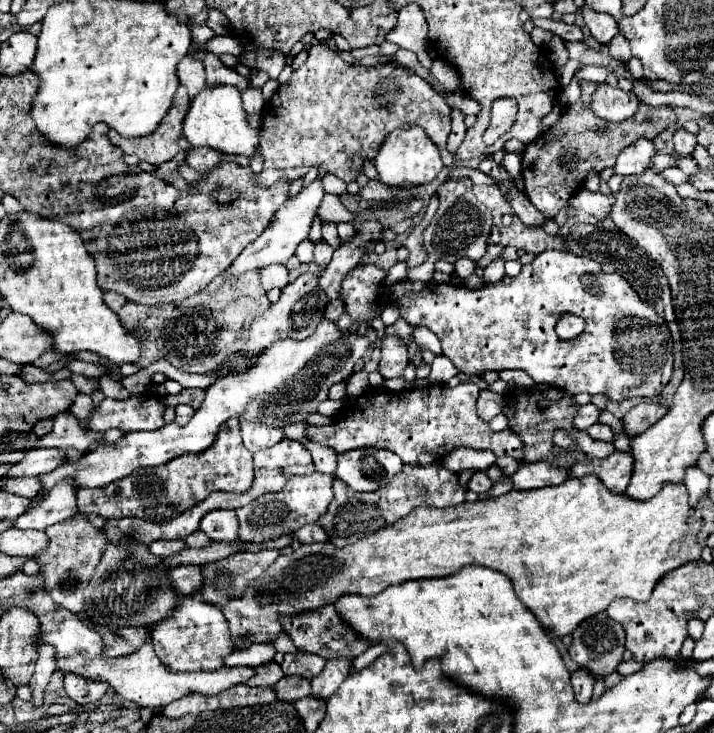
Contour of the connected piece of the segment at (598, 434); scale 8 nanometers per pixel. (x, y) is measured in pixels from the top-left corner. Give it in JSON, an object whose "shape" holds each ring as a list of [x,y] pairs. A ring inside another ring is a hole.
{"shape":[[[594,424],[594,426],[590,426],[588,436],[590,436],[592,440],[606,440],[606,442],[614,442],[614,430],[612,430],[610,426],[606,426],[606,424]]]}

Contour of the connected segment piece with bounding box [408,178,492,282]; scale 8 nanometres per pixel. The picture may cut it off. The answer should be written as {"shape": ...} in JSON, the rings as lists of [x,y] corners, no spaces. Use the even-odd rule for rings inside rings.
{"shape":[[[470,178],[464,180],[448,180],[438,188],[438,198],[440,198],[440,206],[436,216],[432,218],[430,226],[422,232],[422,244],[428,252],[428,258],[424,264],[420,264],[418,268],[412,268],[408,272],[408,280],[412,282],[430,282],[432,278],[424,276],[434,274],[434,264],[438,260],[462,260],[462,258],[470,258],[474,262],[480,262],[488,250],[488,236],[492,232],[492,214],[490,210],[476,200],[476,196],[472,194],[472,188],[464,186],[464,184],[472,184]]]}

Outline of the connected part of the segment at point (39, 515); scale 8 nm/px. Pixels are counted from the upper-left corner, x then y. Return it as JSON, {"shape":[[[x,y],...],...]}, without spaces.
{"shape":[[[64,478],[58,482],[50,494],[38,502],[32,510],[22,514],[18,522],[14,522],[14,528],[36,528],[36,530],[46,530],[52,524],[64,522],[72,518],[78,508],[76,508],[76,486],[72,478]]]}

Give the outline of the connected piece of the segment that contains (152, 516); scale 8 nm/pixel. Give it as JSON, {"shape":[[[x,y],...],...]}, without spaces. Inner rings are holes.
{"shape":[[[230,420],[222,426],[218,442],[202,454],[182,454],[158,468],[142,468],[104,488],[78,490],[78,506],[82,514],[98,514],[102,518],[144,518],[144,520],[170,520],[202,500],[210,492],[248,492],[254,482],[252,454],[244,448],[240,436],[240,424]]]}

